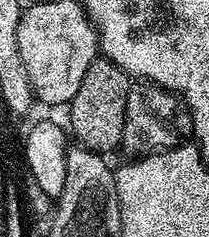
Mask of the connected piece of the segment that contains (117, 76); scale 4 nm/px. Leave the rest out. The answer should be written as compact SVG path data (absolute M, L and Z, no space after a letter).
M98 55L96 60L87 66L87 74L83 74L83 82L79 82L79 90L75 98L67 105L69 111L68 131L78 145L92 152L109 154L109 151L120 145L123 138L123 118L127 114L127 94L131 87L130 76L118 64L107 57Z

